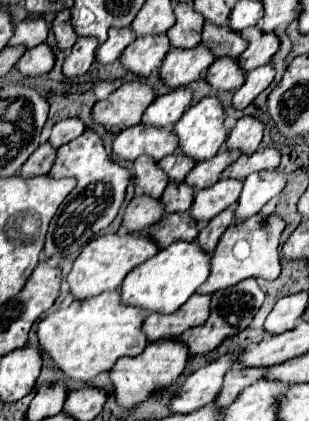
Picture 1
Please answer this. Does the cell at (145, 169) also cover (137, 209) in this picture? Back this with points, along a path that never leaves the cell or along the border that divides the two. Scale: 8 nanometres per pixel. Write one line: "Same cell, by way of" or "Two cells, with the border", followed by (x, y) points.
Two cells, with the border (136, 193), (144, 193), (148, 196), (160, 199)

